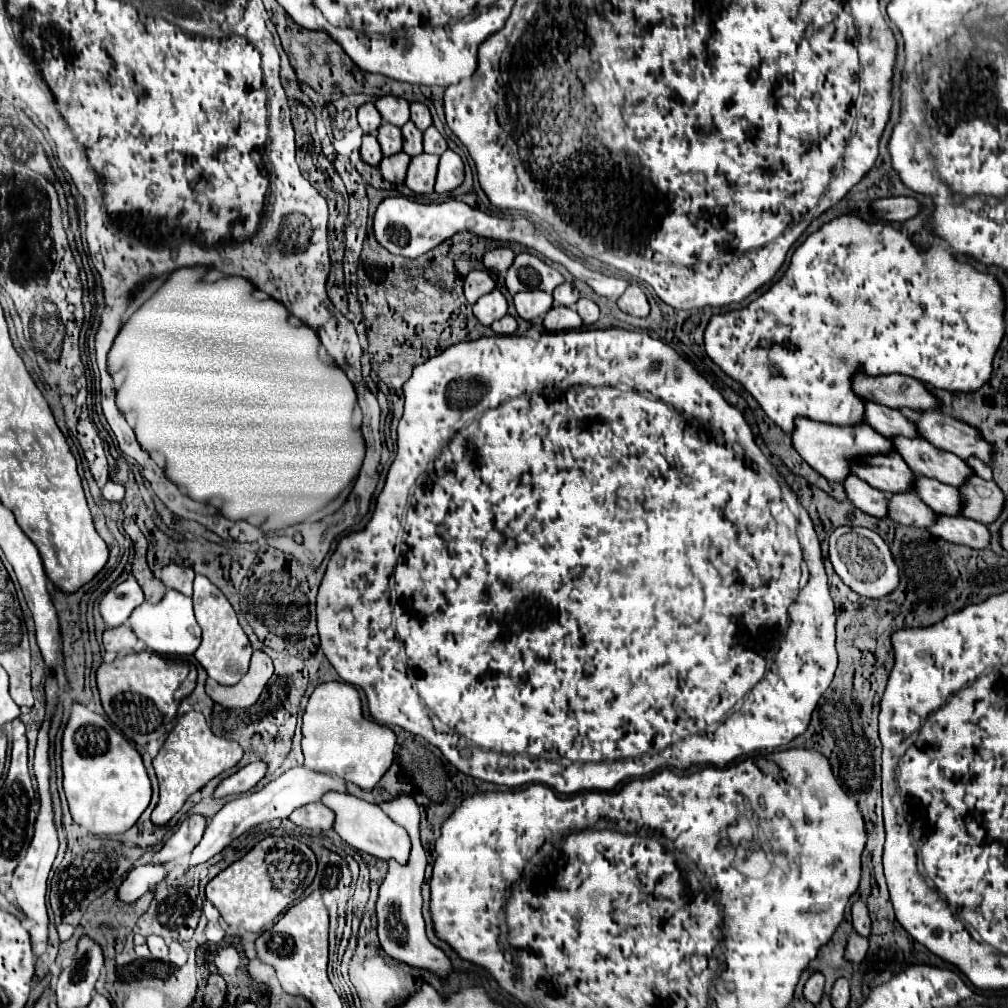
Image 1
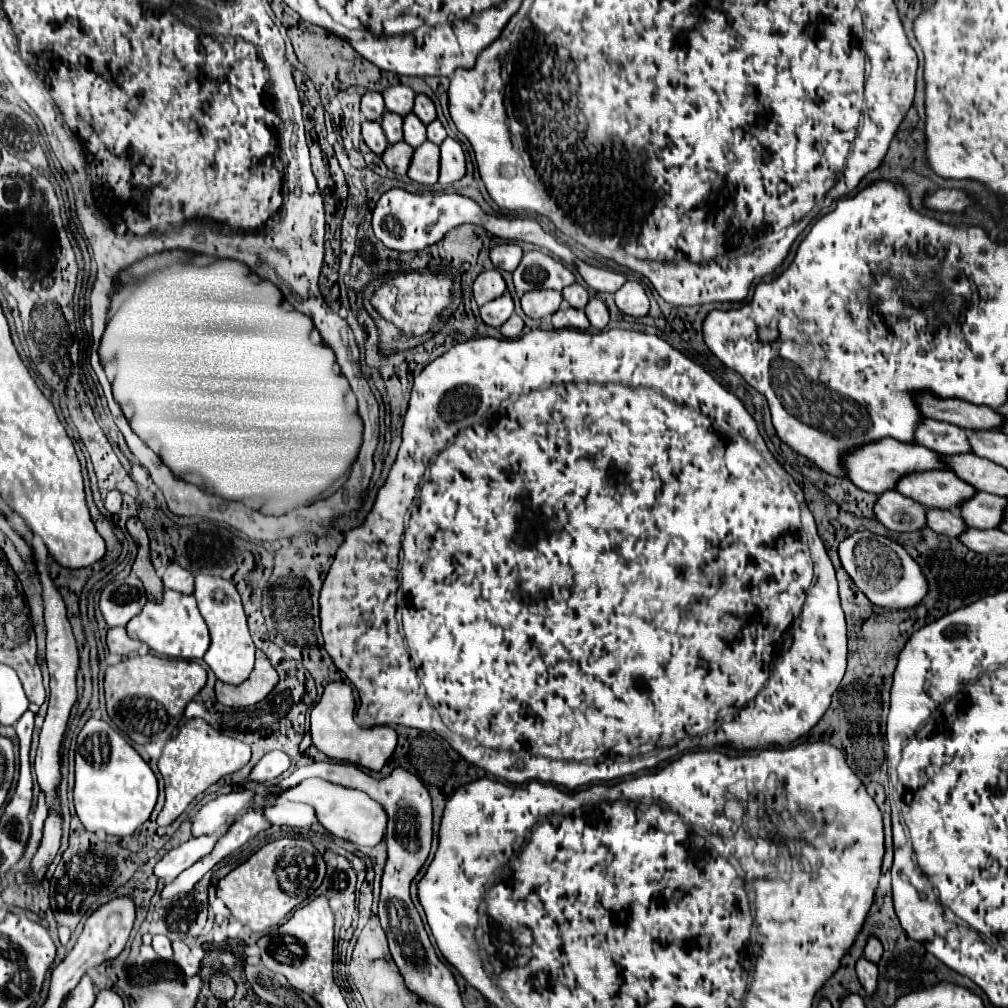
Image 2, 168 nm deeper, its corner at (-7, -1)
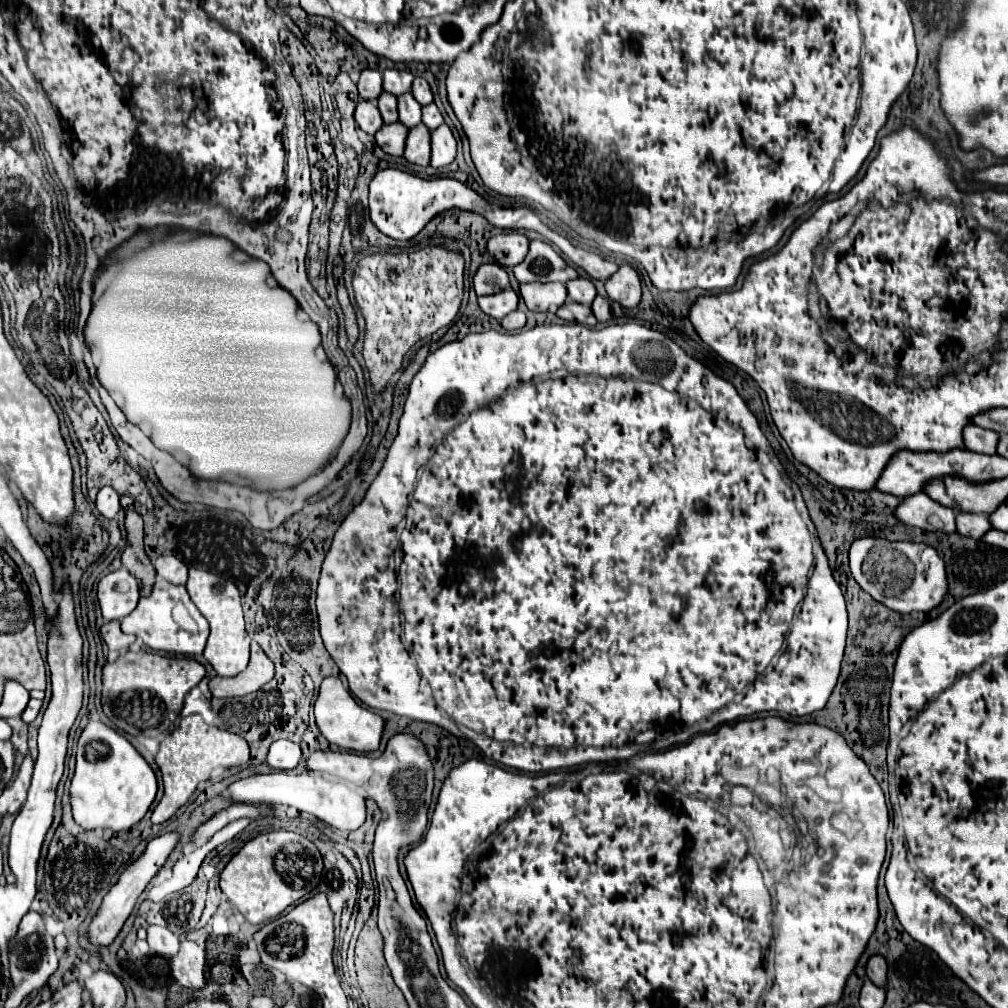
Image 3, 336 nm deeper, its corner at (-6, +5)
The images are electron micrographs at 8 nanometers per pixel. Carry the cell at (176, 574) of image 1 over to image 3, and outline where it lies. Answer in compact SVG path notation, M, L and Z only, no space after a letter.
M173 554L159 556L153 566L155 566L157 574L171 584L185 584L187 582L187 566L181 560L177 560Z

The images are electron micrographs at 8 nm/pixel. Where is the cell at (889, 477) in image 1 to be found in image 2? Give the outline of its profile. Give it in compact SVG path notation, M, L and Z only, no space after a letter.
M946 470L910 472L896 482L894 490L916 500L926 508L948 510L954 510L960 500L966 500L968 496L972 496L972 492L976 492L970 484Z

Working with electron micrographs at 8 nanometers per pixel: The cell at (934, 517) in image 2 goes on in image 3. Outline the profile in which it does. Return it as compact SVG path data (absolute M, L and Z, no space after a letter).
M959 512L957 514L957 532L969 538L979 540L981 536L985 536L991 530L991 522L985 514L967 514L967 512Z

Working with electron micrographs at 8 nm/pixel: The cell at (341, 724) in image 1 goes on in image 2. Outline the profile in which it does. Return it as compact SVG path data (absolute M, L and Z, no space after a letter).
M330 682L324 688L320 702L312 708L312 716L310 716L312 742L330 760L344 762L344 764L356 764L358 768L364 768L368 772L380 772L382 766L392 758L398 736L394 728L390 726L360 728L354 722L354 706L356 706L356 700L354 700L352 686L346 682Z

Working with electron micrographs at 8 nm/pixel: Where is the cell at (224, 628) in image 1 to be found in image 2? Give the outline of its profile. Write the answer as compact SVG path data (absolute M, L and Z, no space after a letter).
M198 574L194 596L198 600L198 608L202 612L202 618L208 624L210 640L212 640L208 652L204 654L204 662L212 668L212 672L216 674L218 680L222 680L226 684L244 682L250 676L252 668L254 668L256 648L254 648L252 636L248 632L248 626L246 626L246 614L242 610L240 594L236 592L234 584L224 580L224 578Z

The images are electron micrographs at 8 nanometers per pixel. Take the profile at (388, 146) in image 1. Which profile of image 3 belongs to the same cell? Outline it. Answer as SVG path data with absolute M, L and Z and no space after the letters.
M381 92L381 96L379 96L379 106L377 106L377 108L379 108L385 124L397 122L397 98L395 98L395 96L391 96L389 92Z

